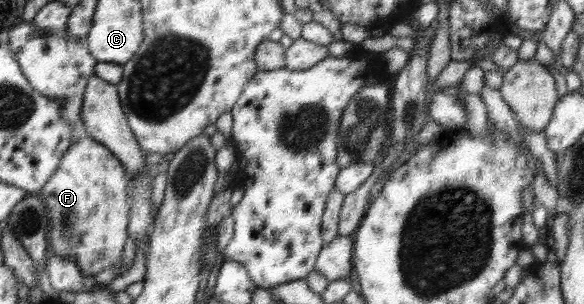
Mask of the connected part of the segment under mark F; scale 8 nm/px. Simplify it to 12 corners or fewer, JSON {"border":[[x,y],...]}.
{"border":[[86,136],[39,193],[49,255],[87,277],[129,240],[130,183]]}

